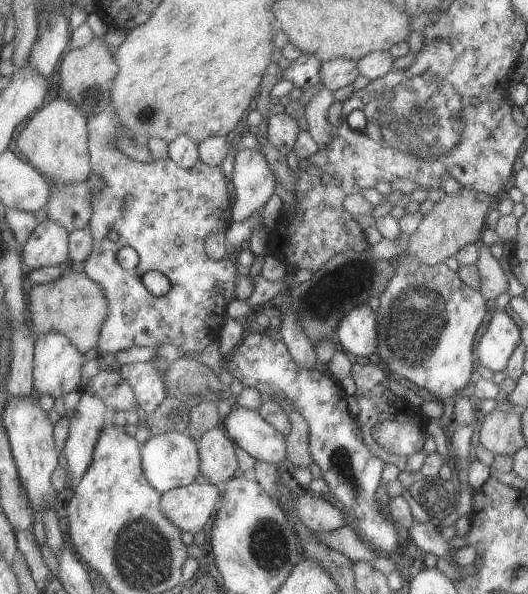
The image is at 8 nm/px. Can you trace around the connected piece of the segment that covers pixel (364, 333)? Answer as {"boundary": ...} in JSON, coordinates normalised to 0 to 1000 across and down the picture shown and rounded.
{"boundary":[[[697,513],[667,520],[644,540],[638,564],[650,588],[674,601],[697,603],[699,598],[714,596],[720,588],[714,524]]]}

